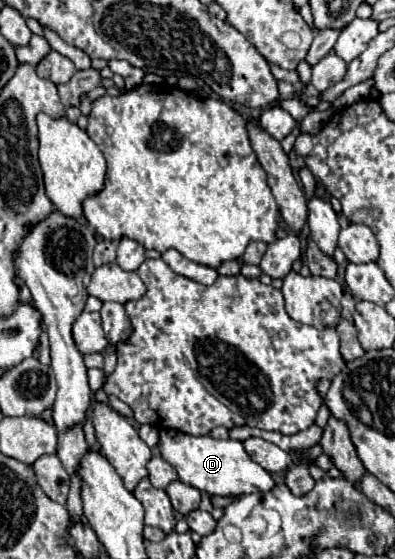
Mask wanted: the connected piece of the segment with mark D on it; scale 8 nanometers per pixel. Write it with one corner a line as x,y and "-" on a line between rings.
162,430
160,456
172,464
184,484
192,484
200,492
208,492
212,496
240,496
250,492
270,492
276,484
272,476
256,464
244,450
238,440
214,440
208,436
190,436
176,430

